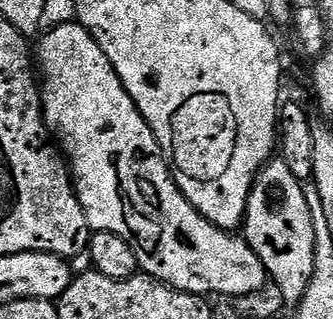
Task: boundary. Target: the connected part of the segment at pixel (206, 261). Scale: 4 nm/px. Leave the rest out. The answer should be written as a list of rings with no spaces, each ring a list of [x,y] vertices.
[[[72,20],[68,21],[66,25],[60,25],[42,32],[37,43],[38,45],[35,45],[35,61],[39,66],[40,76],[43,78],[41,108],[45,111],[45,123],[49,126],[50,134],[59,142],[59,148],[69,162],[77,190],[77,198],[83,207],[90,230],[99,233],[114,233],[122,237],[131,247],[131,251],[135,251],[135,259],[142,274],[155,277],[164,285],[169,285],[173,289],[178,289],[184,293],[196,293],[198,295],[222,293],[225,296],[222,298],[233,299],[229,297],[245,297],[248,293],[259,292],[264,285],[267,285],[267,274],[263,263],[259,259],[259,255],[255,255],[253,248],[245,242],[244,236],[227,229],[215,227],[210,221],[203,219],[203,215],[199,215],[199,211],[195,211],[195,207],[191,207],[191,203],[181,194],[181,189],[177,186],[177,179],[170,162],[166,158],[165,161],[161,158],[161,153],[163,154],[162,145],[157,142],[157,137],[151,131],[151,127],[135,107],[131,95],[123,87],[123,83],[115,71],[115,67],[111,67],[111,59],[107,59],[107,55],[103,55],[103,47],[99,47],[99,43],[95,43],[93,36],[80,23]]]

